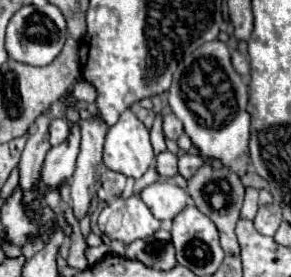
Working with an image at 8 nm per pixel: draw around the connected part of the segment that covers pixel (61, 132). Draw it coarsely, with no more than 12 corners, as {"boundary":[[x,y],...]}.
{"boundary":[[64,118],[50,122],[50,144],[64,142],[68,136],[68,122]]}

